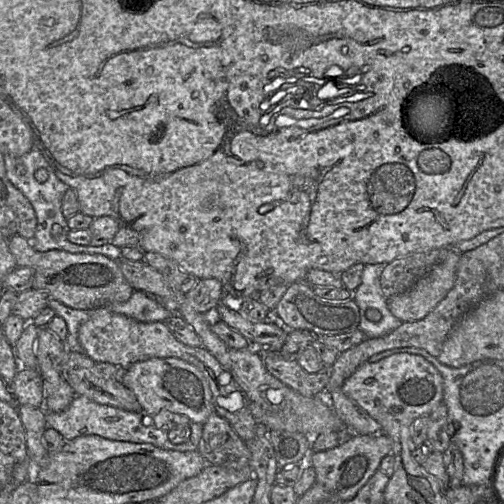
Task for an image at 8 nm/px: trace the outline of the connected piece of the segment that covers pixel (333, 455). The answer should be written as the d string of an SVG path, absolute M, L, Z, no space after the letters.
M354 433L345 443L332 449L310 452L307 462L316 473L316 483L342 500L350 500L379 469L383 457L391 454L392 440L384 433Z

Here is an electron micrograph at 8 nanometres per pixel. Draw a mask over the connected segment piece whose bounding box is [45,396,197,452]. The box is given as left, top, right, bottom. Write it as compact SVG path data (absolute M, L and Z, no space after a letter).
M75 396L70 405L60 412L45 412L47 427L57 430L66 441L82 435L99 435L101 437L133 443L150 443L158 448L174 451L194 451L197 446L190 440L173 444L168 438L169 427L157 428L154 424L144 425L145 413L132 412L117 407L96 403L85 396Z

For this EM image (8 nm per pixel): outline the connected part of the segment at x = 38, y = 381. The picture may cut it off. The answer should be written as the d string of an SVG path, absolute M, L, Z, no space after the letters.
M38 369L19 371L9 386L18 405L43 407L42 376Z

